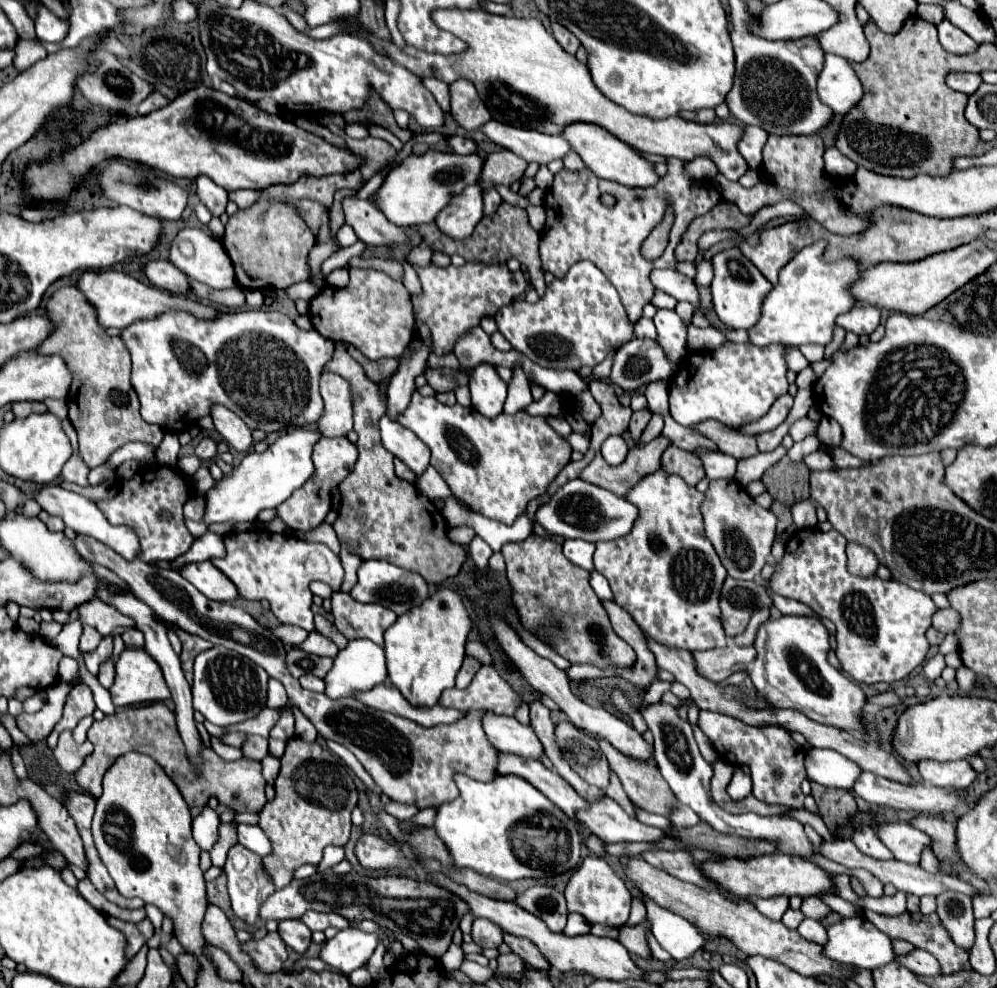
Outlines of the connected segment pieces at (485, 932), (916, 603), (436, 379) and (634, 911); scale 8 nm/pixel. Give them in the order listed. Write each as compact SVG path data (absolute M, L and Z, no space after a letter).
M473 919L473 943L477 943L479 947L497 947L503 941L503 931L487 921L487 919Z
M817 527L795 531L795 535L787 541L781 565L775 567L775 573L771 577L771 589L781 597L789 597L799 603L805 603L817 615L835 623L837 659L841 661L843 671L849 677L853 677L857 683L899 681L899 679L907 677L917 665L923 663L923 659L929 651L929 641L925 637L925 631L931 627L931 617L935 615L937 605L923 591L915 591L895 579L883 581L877 575L871 575L871 577L851 575L847 571L845 545L847 545L847 541L835 529L831 529L829 533L823 533Z
M427 369L425 377L429 381L429 385L437 391L437 393L445 393L445 391L455 391L459 385L467 385L469 377L461 371L443 371L443 369Z
M633 897L631 901L631 912L629 920L624 924L624 926L634 926L642 922L646 917L646 908L643 905L643 901L639 897Z

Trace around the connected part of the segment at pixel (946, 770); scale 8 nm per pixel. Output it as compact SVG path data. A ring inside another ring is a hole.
M923 759L917 763L917 767L923 781L935 787L969 787L977 777L967 759L959 761Z

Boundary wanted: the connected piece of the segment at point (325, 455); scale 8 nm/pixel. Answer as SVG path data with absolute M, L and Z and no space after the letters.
M321 437L321 441L315 445L313 451L313 463L315 463L315 475L311 483L295 491L295 495L291 495L287 503L281 503L277 507L277 515L295 531L311 531L321 525L321 521L331 509L331 487L337 487L353 471L357 463L357 447L347 437L337 437L337 439Z

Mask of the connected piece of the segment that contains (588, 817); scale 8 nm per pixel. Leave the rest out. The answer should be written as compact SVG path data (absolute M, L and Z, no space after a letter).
M607 795L589 803L587 809L575 811L575 819L579 825L587 827L605 843L619 841L661 841L665 835L657 827L649 827L639 823L635 817L629 817L619 803L609 799Z

